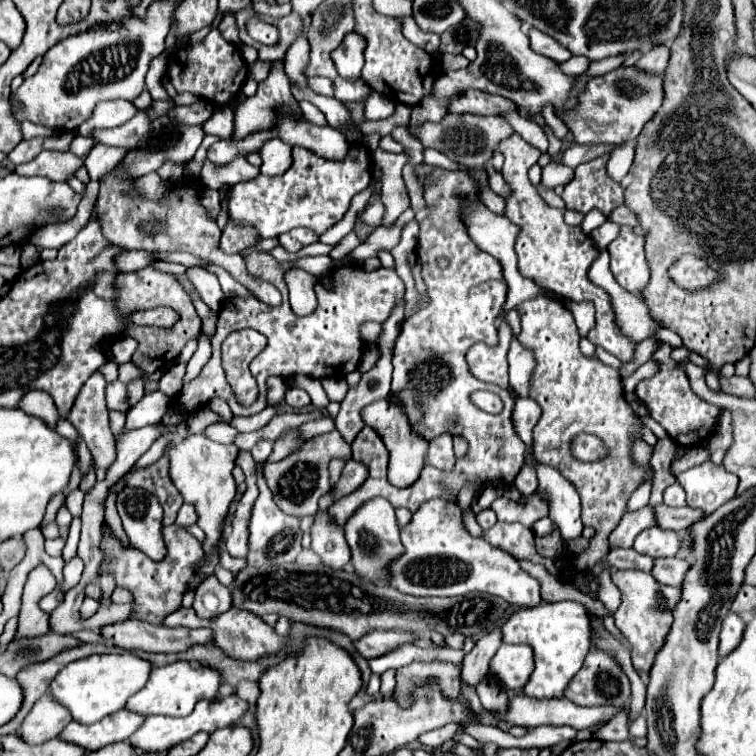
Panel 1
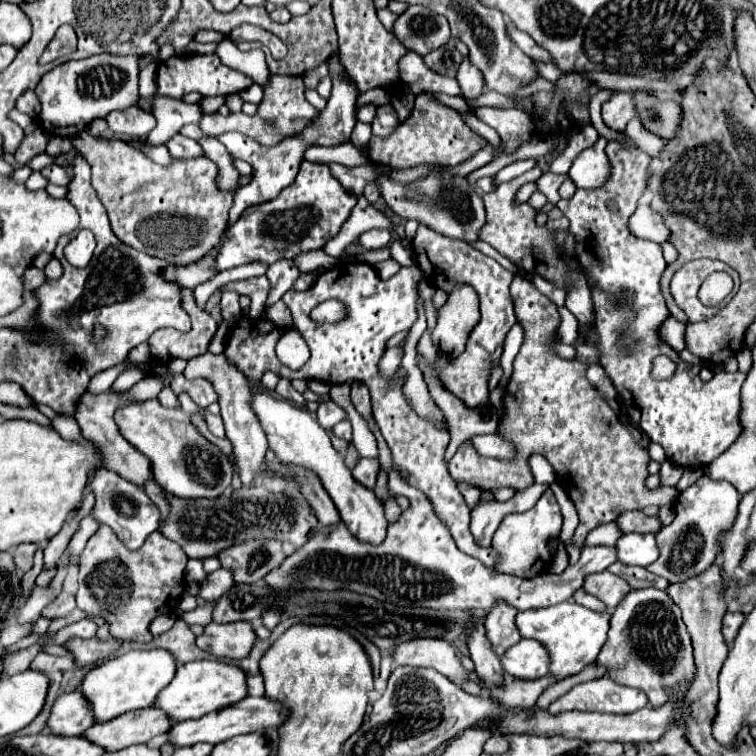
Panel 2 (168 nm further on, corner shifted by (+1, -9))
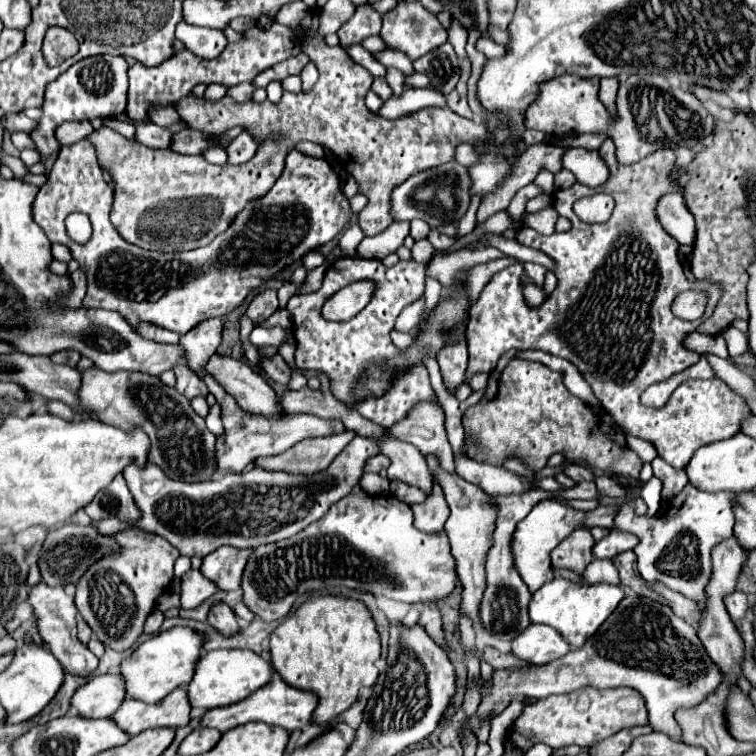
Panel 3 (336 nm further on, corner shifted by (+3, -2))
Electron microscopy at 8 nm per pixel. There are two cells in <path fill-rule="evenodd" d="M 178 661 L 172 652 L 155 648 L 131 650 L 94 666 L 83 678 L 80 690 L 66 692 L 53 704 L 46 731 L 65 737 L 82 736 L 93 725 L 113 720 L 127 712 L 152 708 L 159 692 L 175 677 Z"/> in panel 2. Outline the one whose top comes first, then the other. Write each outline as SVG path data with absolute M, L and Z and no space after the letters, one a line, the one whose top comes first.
M166 649L131 650L119 656L109 657L105 663L90 669L83 678L80 691L92 705L97 724L103 723L127 712L152 708L159 692L175 677L177 663L174 654Z
M80 690L66 692L53 704L46 731L65 737L82 736L97 724L92 705Z

